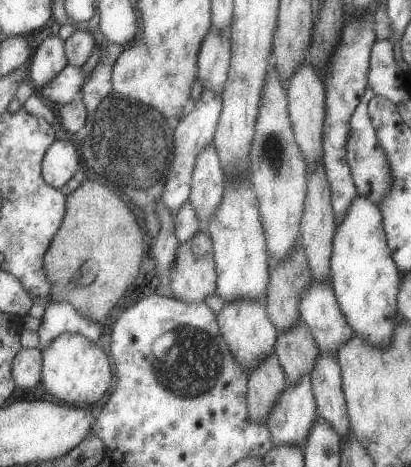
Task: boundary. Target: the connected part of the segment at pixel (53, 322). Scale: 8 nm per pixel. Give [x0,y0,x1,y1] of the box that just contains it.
[36,302,102,351]

